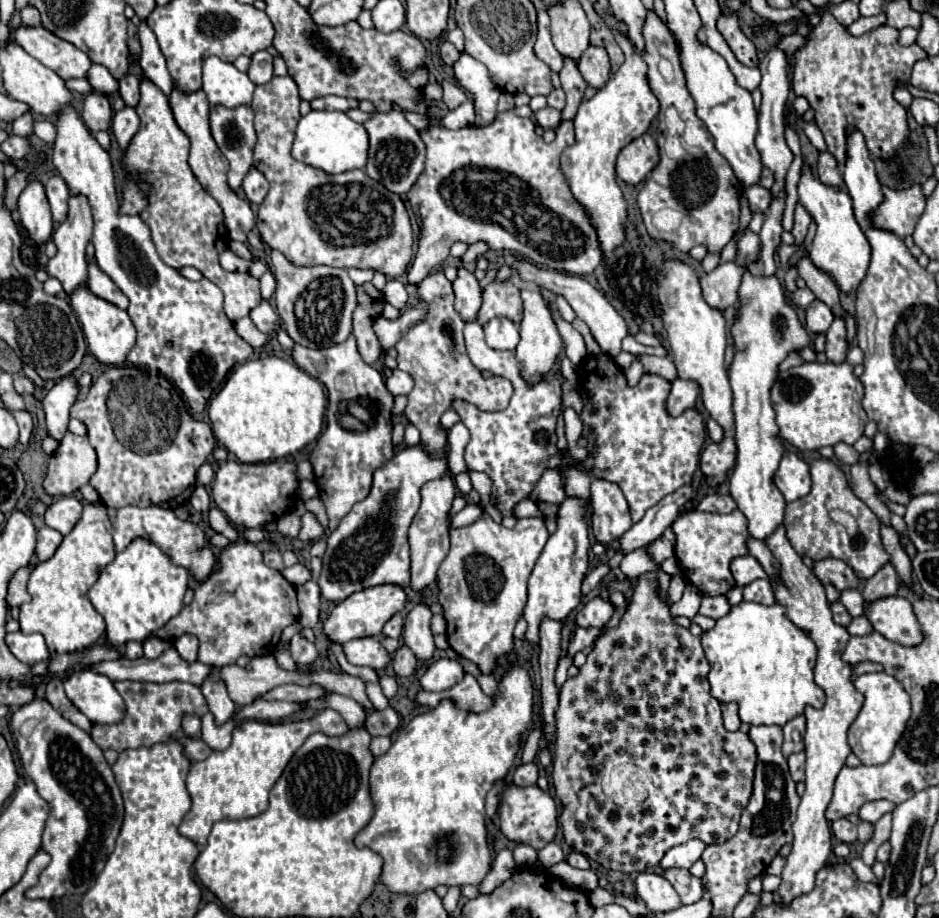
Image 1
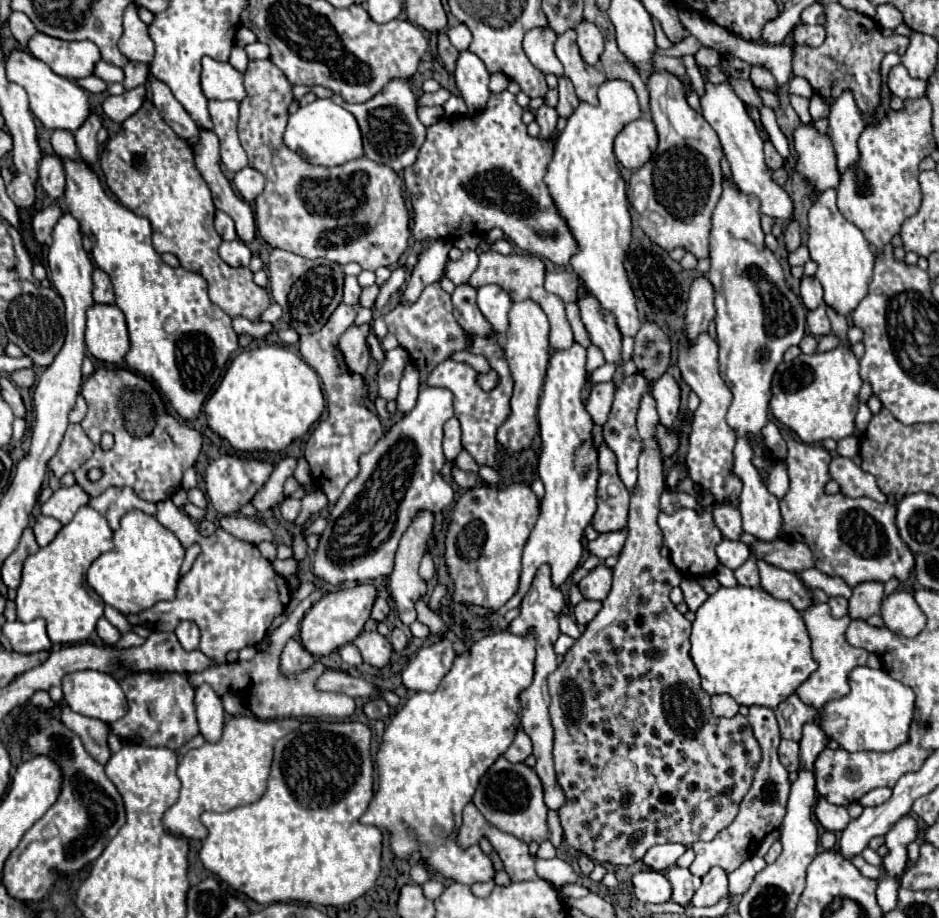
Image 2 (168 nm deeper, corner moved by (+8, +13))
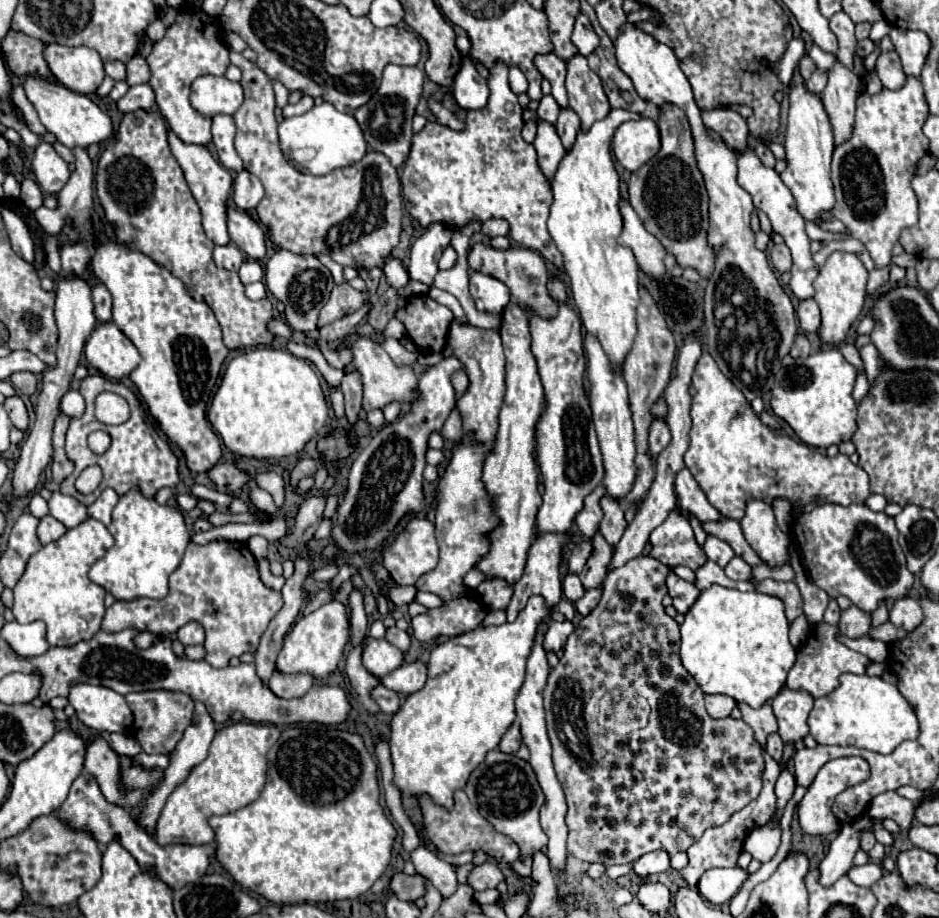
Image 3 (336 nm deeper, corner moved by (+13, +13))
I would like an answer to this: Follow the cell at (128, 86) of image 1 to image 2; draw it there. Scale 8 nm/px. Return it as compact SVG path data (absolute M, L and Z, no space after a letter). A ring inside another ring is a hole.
M130 61L124 67L126 79L124 79L124 89L134 89L138 85L148 83L148 65L146 63L138 63L138 61Z

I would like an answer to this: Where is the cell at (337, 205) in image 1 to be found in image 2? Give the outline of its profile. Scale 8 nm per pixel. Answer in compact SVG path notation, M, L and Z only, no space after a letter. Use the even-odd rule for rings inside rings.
M270 59L248 63L244 87L248 97L240 103L238 135L248 153L250 167L266 177L266 187L254 201L256 225L262 239L270 247L280 247L306 259L324 257L338 265L358 263L368 271L396 265L410 237L410 215L398 173L368 157L332 169L318 167L290 151L282 141L282 133L288 121L288 107L294 99L292 85Z

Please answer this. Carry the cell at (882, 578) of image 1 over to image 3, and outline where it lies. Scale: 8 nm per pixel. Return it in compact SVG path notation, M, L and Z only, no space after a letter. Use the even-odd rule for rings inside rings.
M851 605L849 609L841 611L841 619L839 619L841 635L863 637L863 635L867 635L869 627L871 627L871 615L867 611L859 609L857 605Z

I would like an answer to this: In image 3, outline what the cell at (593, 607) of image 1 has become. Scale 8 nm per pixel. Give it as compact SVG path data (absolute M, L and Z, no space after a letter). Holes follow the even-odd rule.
M599 531L593 537L593 545L595 545L593 555L589 557L585 569L579 573L579 579L581 579L585 589L601 587L601 583L603 583L603 579L607 575L609 563L611 563L611 553L613 553L613 547L601 537Z

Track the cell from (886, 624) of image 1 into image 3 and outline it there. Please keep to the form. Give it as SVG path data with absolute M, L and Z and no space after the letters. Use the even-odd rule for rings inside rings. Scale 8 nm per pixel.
M903 597L897 599L889 609L889 621L899 629L913 631L923 621L923 611L915 599Z

